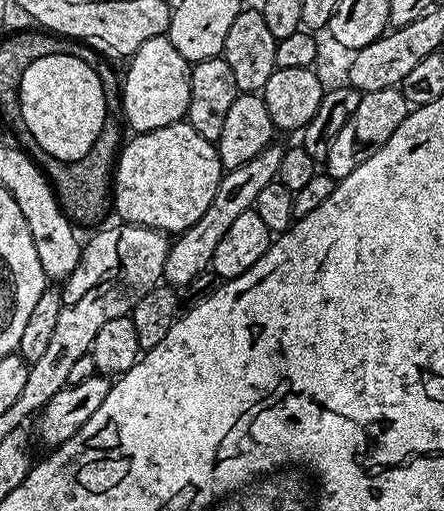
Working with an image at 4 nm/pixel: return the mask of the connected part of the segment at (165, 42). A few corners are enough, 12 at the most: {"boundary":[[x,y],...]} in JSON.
{"boundary":[[170,36],[141,43],[121,81],[135,133],[186,118],[192,62]]}

